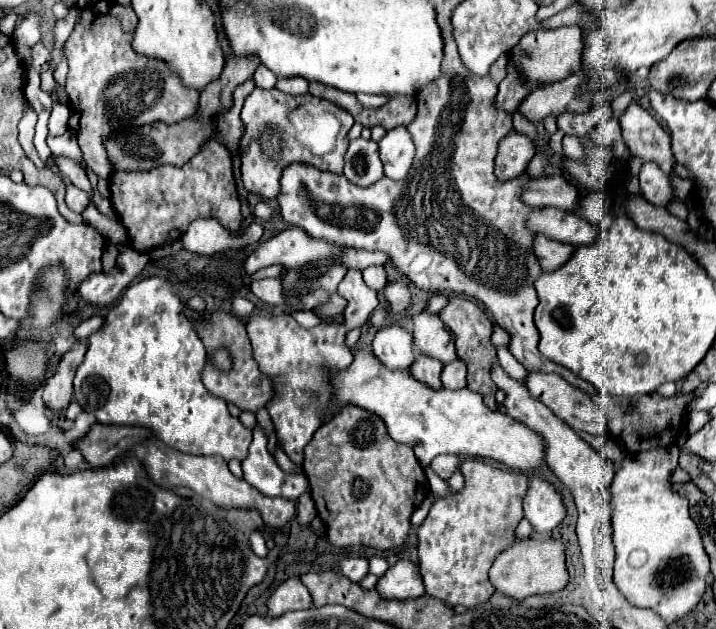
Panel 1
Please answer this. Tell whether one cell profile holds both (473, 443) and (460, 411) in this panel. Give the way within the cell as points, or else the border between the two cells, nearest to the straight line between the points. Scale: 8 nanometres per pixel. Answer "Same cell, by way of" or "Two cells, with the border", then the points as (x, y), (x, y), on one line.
Same cell, by way of (469, 428)

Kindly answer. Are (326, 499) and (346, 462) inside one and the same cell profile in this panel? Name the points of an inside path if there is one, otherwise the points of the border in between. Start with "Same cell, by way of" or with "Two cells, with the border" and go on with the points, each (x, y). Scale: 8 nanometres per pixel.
Same cell, by way of (337, 481)

